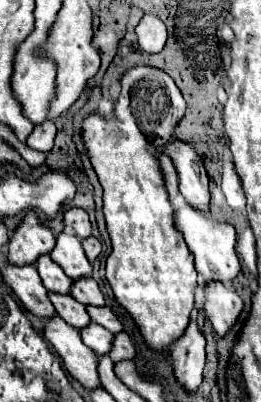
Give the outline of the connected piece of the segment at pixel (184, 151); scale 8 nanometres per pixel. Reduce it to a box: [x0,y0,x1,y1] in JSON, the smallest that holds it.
[164,139,210,213]

